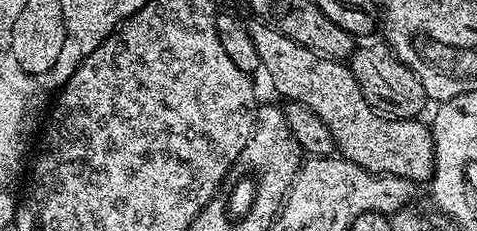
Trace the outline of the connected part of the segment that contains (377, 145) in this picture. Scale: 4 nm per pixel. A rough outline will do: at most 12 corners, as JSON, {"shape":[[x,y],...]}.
{"shape":[[248,22],[284,100],[329,125],[342,158],[416,185],[426,122],[373,111],[346,62]]}

